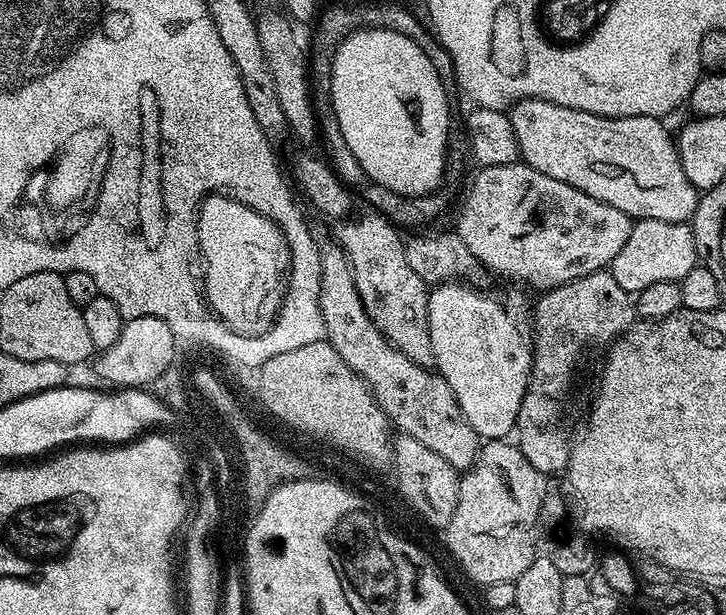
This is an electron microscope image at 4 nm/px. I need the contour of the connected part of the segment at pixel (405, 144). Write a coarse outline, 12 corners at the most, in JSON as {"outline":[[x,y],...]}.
{"outline":[[359,27],[330,67],[367,179],[446,180],[450,101],[418,42]]}

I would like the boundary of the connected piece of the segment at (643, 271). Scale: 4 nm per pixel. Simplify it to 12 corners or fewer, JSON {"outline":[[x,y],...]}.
{"outline":[[638,220],[610,271],[622,290],[697,266],[691,223]]}

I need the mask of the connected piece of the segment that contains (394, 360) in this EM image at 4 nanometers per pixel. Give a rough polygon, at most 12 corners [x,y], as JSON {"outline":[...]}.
{"outline":[[319,241],[324,335],[393,429],[463,474],[482,437],[443,376],[370,322],[346,254]]}

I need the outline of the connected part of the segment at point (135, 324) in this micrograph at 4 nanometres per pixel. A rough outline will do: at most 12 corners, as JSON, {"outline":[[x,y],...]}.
{"outline":[[127,321],[95,357],[97,374],[124,390],[151,385],[174,364],[166,322]]}

